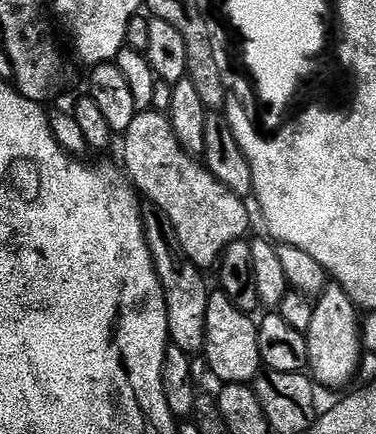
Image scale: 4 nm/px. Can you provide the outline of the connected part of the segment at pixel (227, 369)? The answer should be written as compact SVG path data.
M221 291L211 292L208 311L204 311L206 344L204 354L210 369L219 377L219 382L227 385L245 385L253 382L263 368L260 359L260 343L255 318L240 311Z

